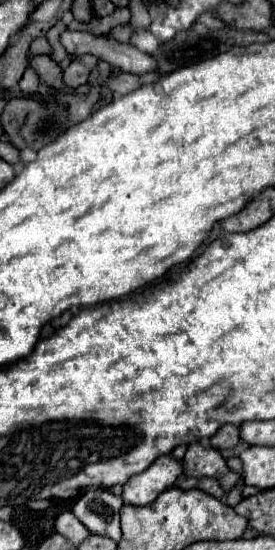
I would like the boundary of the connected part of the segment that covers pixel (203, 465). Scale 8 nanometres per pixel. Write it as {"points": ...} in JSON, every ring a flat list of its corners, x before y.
{"points":[[191,443,183,457,183,473,187,477,213,477,217,479,225,493,229,493,239,483,239,473,231,473,219,451,205,449,199,443]]}

